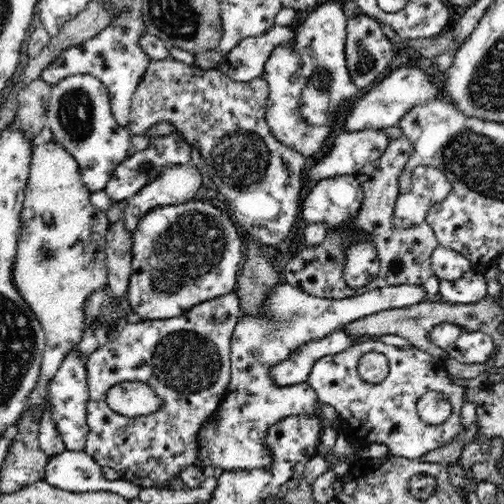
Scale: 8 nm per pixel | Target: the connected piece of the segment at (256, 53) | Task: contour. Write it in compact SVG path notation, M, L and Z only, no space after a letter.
M274 25L266 30L264 34L243 38L228 54L226 54L225 58L219 64L218 69L222 74L225 74L228 78L236 82L250 82L254 80L254 78L262 77L266 61L272 54L272 51L278 45L291 43L294 35L294 28Z

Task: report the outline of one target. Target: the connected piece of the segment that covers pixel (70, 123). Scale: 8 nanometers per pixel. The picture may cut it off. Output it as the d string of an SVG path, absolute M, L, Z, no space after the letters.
M78 73L67 76L51 85L51 93L47 108L47 122L53 132L53 142L61 144L78 163L81 179L90 192L105 190L112 171L129 155L132 154L130 129L116 122L109 101L109 90L106 85L90 73Z

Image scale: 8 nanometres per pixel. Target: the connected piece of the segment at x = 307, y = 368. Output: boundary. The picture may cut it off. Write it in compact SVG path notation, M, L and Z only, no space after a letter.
M340 329L324 338L309 340L294 350L288 360L270 368L270 379L278 387L307 382L314 364L320 358L346 351L354 344L353 339L355 341L356 337L348 336Z

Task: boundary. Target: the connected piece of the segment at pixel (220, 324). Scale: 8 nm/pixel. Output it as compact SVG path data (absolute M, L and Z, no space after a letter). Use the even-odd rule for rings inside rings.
M229 292L218 298L194 305L180 316L158 320L126 322L114 338L103 340L100 347L88 357L88 393L86 419L89 427L85 451L104 468L114 468L122 480L138 489L171 489L172 480L180 478L186 466L198 467L198 432L218 411L229 392L231 380L231 339L241 317L238 295ZM126 382L142 382L159 398L158 412L147 417L126 418L115 416L106 402L110 388ZM158 382L176 391L178 396L158 396Z

